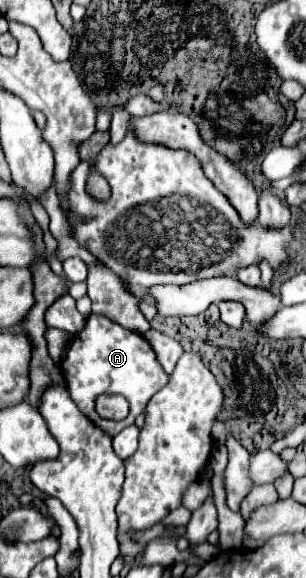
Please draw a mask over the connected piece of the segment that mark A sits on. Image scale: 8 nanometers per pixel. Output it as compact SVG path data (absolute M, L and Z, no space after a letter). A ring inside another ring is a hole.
M94 313L88 317L86 329L82 329L72 339L72 345L68 349L66 359L62 361L60 369L66 379L68 393L70 393L72 401L78 405L80 413L88 421L98 425L98 429L102 429L110 437L118 435L124 427L132 425L134 419L144 411L144 407L152 399L152 395L170 381L170 375L162 369L154 349L142 335L138 335L136 331L124 329L124 327L116 325L114 321L110 321L106 317L98 317ZM102 393L124 395L130 403L128 417L122 421L110 421L110 419L98 417L98 413L94 411L94 399Z

